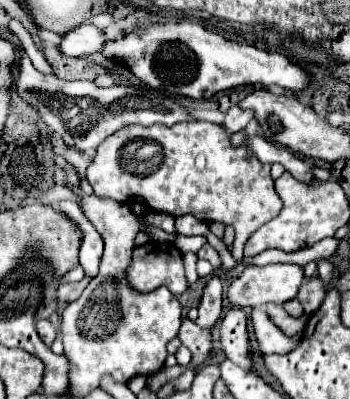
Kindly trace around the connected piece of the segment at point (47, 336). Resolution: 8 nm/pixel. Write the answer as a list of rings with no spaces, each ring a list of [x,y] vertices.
[[[38,321],[36,323],[36,331],[38,331],[38,335],[40,335],[40,339],[50,347],[52,345],[52,341],[56,339],[56,327],[50,323],[50,321]]]

